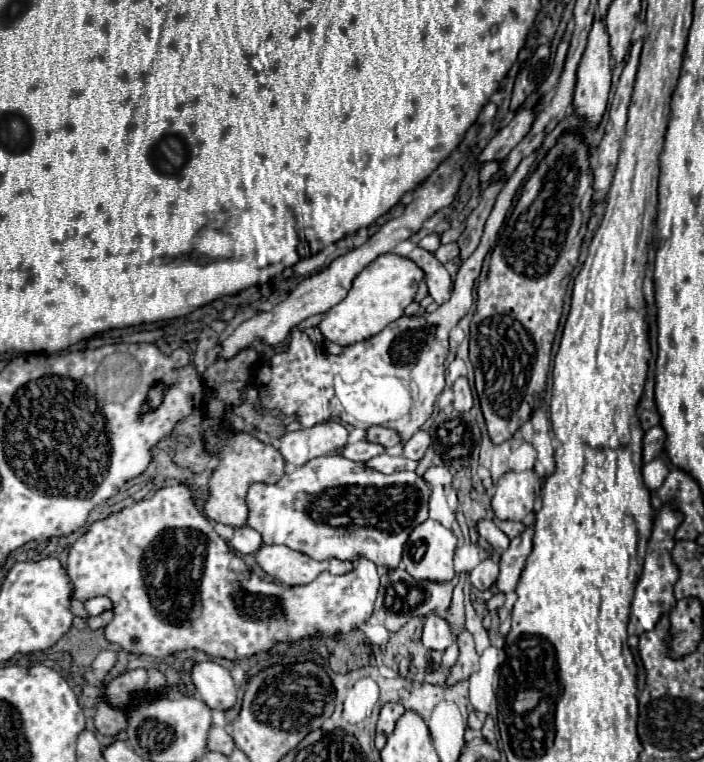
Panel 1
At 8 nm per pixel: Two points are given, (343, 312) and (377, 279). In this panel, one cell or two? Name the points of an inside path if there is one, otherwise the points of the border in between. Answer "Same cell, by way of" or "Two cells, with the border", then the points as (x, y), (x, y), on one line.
Same cell, by way of (359, 295)

